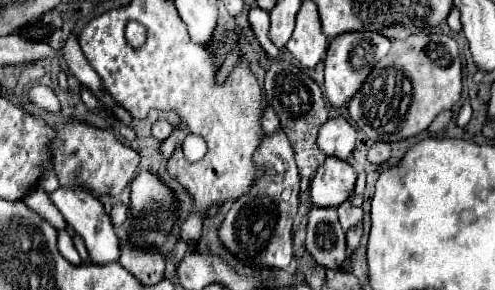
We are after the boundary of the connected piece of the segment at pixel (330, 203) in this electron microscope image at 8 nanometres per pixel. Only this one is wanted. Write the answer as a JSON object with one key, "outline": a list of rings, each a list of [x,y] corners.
{"outline":[[[327,157],[311,179],[309,195],[313,207],[339,207],[351,197],[355,179],[357,175],[349,163],[337,157]]]}

